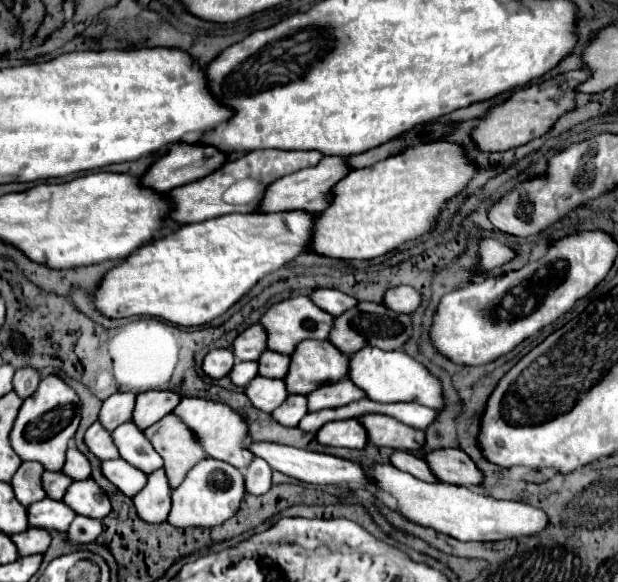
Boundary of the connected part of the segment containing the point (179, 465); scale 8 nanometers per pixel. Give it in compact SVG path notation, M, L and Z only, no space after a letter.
M172 413L144 429L144 437L148 437L156 453L164 459L164 471L172 489L176 489L186 473L206 457L190 429Z

